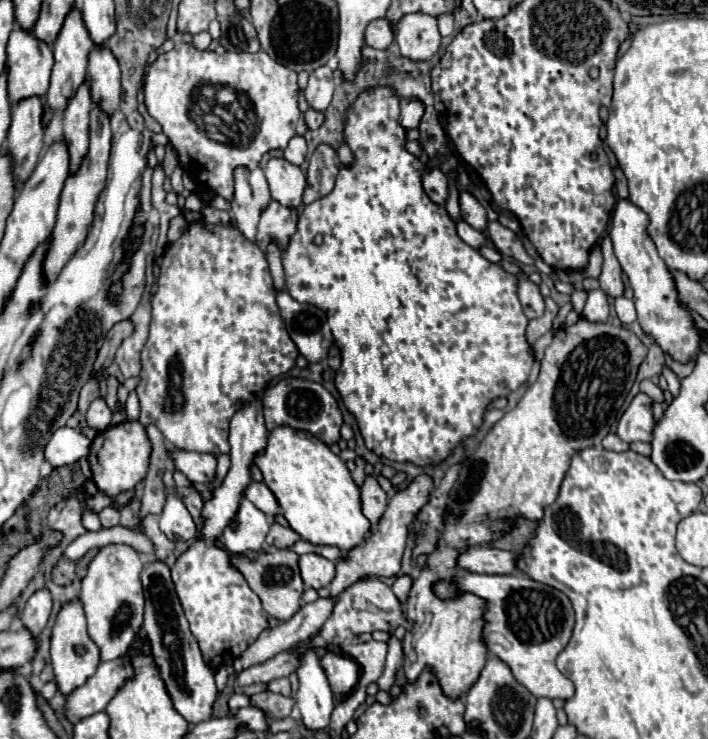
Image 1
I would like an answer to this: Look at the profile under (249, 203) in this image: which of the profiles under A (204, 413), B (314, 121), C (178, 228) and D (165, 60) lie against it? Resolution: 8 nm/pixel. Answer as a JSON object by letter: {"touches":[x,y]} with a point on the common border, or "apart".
{"A":{"touches":[244,235]},"B":"apart","C":"apart","D":{"touches":[233,176]}}

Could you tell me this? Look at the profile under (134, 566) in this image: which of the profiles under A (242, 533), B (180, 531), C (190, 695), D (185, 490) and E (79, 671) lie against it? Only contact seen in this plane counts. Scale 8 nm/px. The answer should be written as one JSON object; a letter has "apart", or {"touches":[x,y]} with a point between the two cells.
{"A":"apart","B":"apart","C":{"touches":[143,595]},"D":"apart","E":{"touches":[87,629]}}

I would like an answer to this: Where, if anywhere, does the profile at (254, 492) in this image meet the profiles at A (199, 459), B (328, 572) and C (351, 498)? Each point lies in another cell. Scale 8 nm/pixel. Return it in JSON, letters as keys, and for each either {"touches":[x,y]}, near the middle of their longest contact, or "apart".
{"A":"apart","B":"apart","C":{"touches":[273,494]}}

